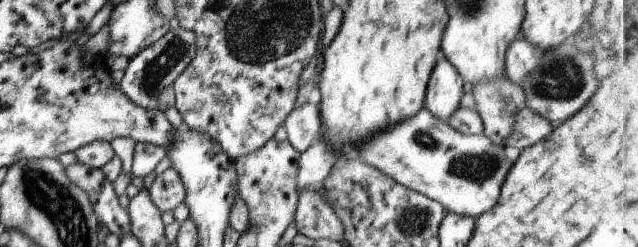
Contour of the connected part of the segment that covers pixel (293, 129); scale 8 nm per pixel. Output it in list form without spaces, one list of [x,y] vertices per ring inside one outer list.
[[[306,102],[295,107],[284,122],[289,143],[300,155],[321,139],[320,107]]]

